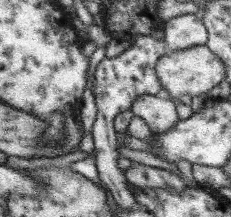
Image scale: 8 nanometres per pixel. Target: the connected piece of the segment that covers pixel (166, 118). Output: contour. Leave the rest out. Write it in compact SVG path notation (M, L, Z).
M141 95L131 102L129 111L142 118L151 133L161 134L173 128L173 124L177 124L179 120L175 104L175 101L165 95Z

